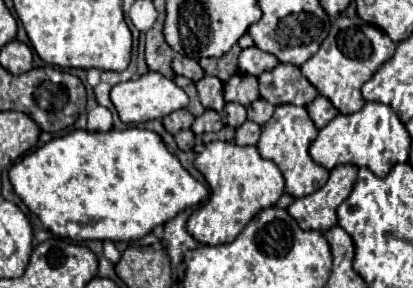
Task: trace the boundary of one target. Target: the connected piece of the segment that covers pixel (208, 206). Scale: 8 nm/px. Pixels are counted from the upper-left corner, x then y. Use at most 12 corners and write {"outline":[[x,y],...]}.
{"outline":[[209,142],[211,196],[187,220],[201,244],[233,242],[285,178],[255,146]]}

